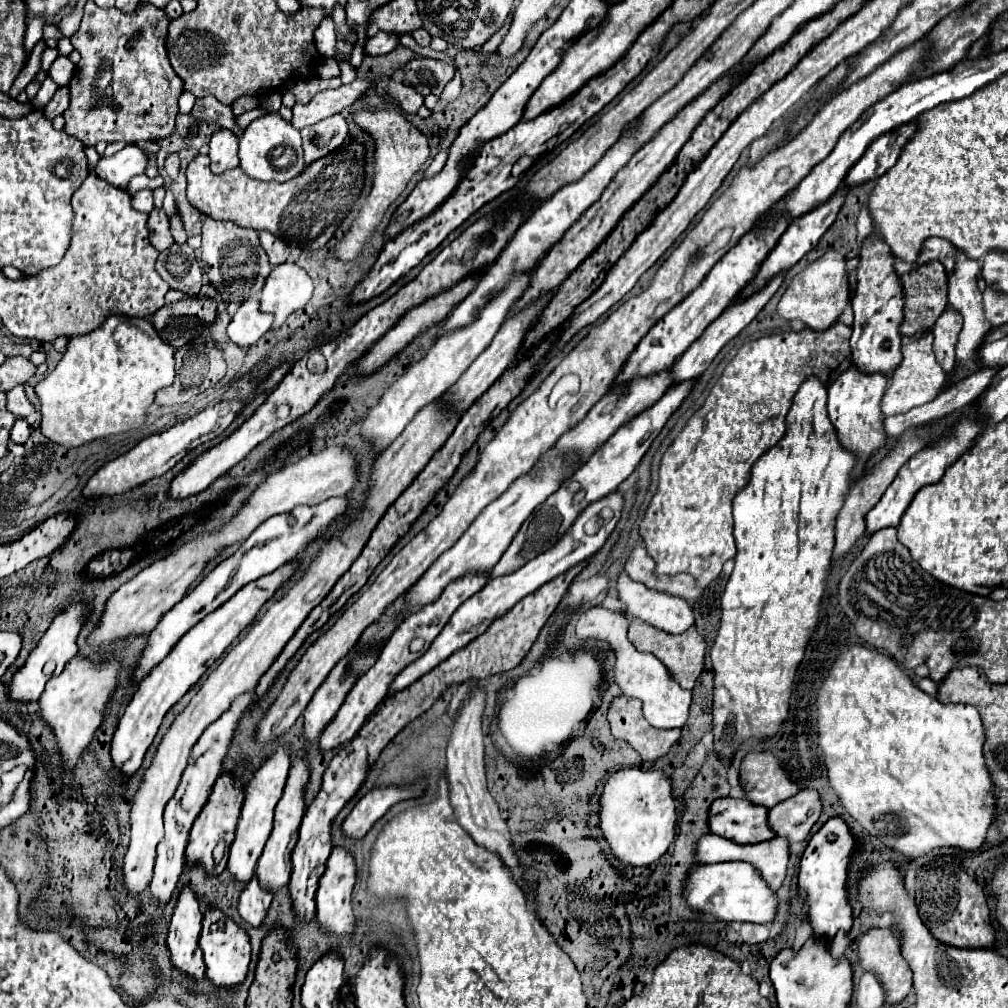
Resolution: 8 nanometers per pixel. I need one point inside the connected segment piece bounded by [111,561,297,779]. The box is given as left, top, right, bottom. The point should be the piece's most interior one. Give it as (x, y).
(204, 644)

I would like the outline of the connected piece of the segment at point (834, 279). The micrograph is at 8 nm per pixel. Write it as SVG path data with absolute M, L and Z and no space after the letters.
M830 250L821 259L813 261L805 271L801 271L791 285L787 287L785 295L781 297L777 305L777 313L783 319L801 319L815 331L829 329L837 317L845 311L849 305L851 293L849 293L849 279L847 279L846 258L841 253Z

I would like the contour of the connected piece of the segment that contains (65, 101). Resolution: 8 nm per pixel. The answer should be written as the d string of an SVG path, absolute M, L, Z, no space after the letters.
M59 87L57 89L57 93L55 93L55 97L47 103L47 107L43 109L43 115L45 115L45 119L55 119L57 115L63 115L63 111L67 109L67 105L69 105L69 89L67 87Z

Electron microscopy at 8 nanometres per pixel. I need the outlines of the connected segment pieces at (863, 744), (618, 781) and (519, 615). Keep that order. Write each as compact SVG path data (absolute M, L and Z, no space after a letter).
M849 647L833 663L829 677L823 681L823 687L821 687L821 693L817 699L817 711L819 711L819 717L817 717L819 747L825 755L829 783L837 791L841 805L863 827L865 833L877 837L885 847L889 847L905 857L911 857L911 859L923 857L925 853L929 853L933 849L941 849L941 847L955 847L955 849L961 849L963 853L973 853L983 845L983 841L987 837L987 829L995 819L997 787L991 779L987 765L985 765L985 757L983 757L985 729L981 723L981 715L973 705L945 705L945 703L937 701L935 697L929 697L927 693L923 693L919 687L915 687L911 677L891 657L887 657L875 649L871 651L867 647Z
M621 769L609 777L601 797L601 829L613 855L625 865L651 865L675 837L673 783L663 771Z
M589 559L587 561L581 561L575 567L571 567L567 573L551 579L549 583L545 583L545 587L537 589L535 593L523 597L511 611L507 611L503 617L499 617L497 621L493 621L491 627L483 635L479 635L473 643L469 643L461 651L453 653L449 659L445 659L431 673L423 675L421 679L417 679L407 689L389 695L373 711L373 715L365 721L365 725L351 739L351 743L347 747L343 747L331 759L329 767L323 773L321 791L317 793L315 801L305 811L305 817L303 817L303 823L301 823L301 829L299 829L299 841L297 841L295 849L293 849L293 873L291 873L289 889L291 889L291 897L293 897L295 911L297 911L299 917L311 919L315 915L315 891L317 891L317 883L319 883L319 877L325 871L325 863L327 863L327 857L331 853L331 823L337 817L337 813L345 807L345 803L359 791L361 783L367 779L367 773L373 769L373 765L375 765L379 753L385 749L385 745L409 721L413 721L421 713L425 713L439 699L439 695L447 687L451 687L455 683L469 681L469 679L485 679L489 675L495 675L495 673L509 671L509 669L517 667L523 661L523 657L529 653L531 645L535 643L537 635L541 633L541 629L547 623L547 619L551 617L551 613L559 607L559 603L565 597L565 593L567 593L569 585L573 583L573 579L587 565L589 565Z

